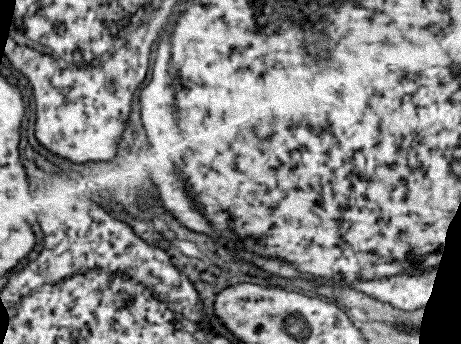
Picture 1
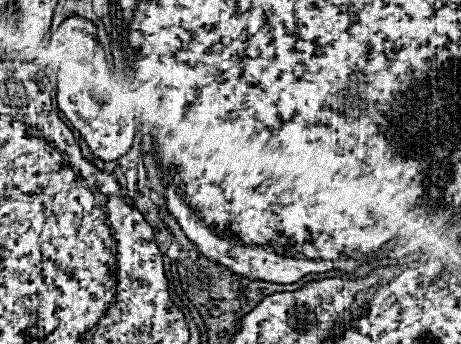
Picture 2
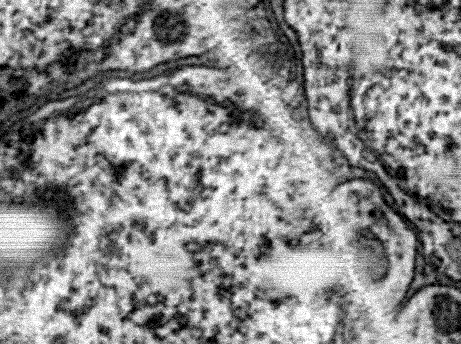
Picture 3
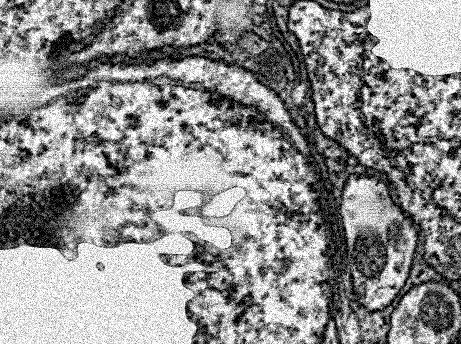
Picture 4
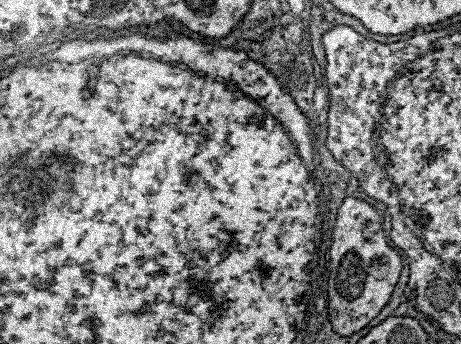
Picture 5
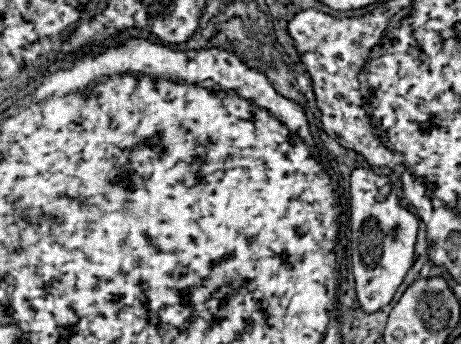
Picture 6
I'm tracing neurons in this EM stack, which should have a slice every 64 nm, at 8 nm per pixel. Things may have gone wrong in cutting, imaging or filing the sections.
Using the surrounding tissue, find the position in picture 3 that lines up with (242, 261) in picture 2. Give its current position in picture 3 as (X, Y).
(229, 89)

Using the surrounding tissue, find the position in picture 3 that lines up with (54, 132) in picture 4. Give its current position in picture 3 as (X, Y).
(54, 140)

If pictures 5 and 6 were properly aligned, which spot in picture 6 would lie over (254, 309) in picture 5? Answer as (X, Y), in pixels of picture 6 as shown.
(283, 305)

